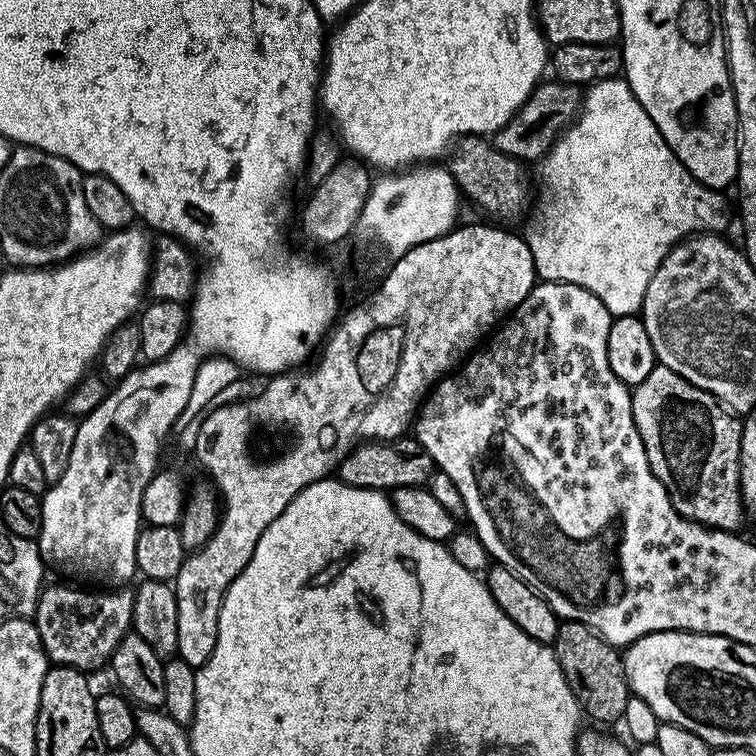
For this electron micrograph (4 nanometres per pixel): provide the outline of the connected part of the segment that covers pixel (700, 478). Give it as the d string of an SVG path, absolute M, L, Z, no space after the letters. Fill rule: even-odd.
M657 363L656 368L650 370L650 375L646 377L646 382L635 385L635 387L631 389L631 394L634 422L636 423L638 434L644 443L646 458L650 462L650 470L660 479L662 486L666 486L669 496L672 497L672 509L675 510L679 516L685 516L688 520L692 520L696 524L705 524L708 528L721 528L724 532L739 529L739 524L743 522L744 516L746 517L744 503L740 500L740 475L738 474L741 421L737 419L729 409L725 408L719 400L715 400L706 390L702 390L698 386L686 382L686 378L674 374L674 370L670 370L662 363Z

